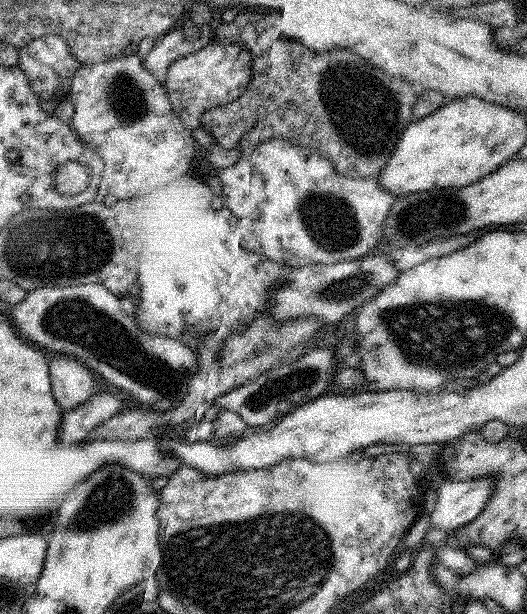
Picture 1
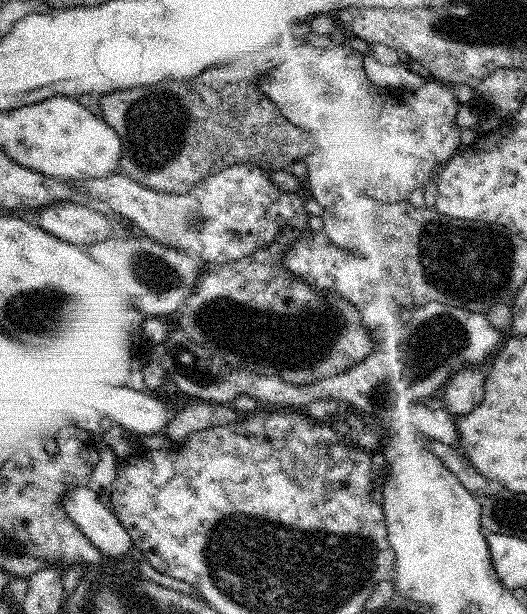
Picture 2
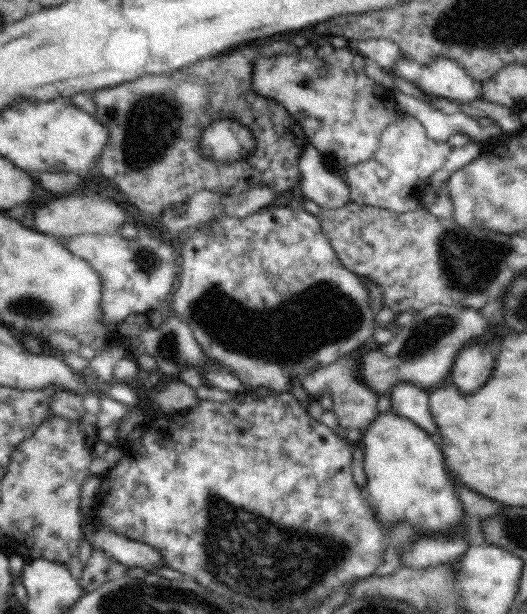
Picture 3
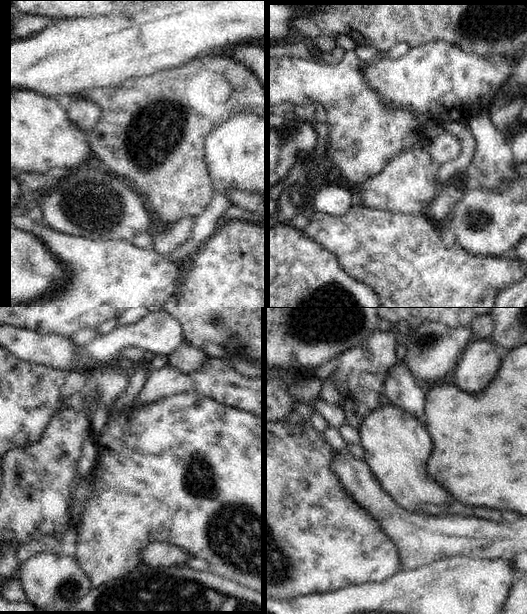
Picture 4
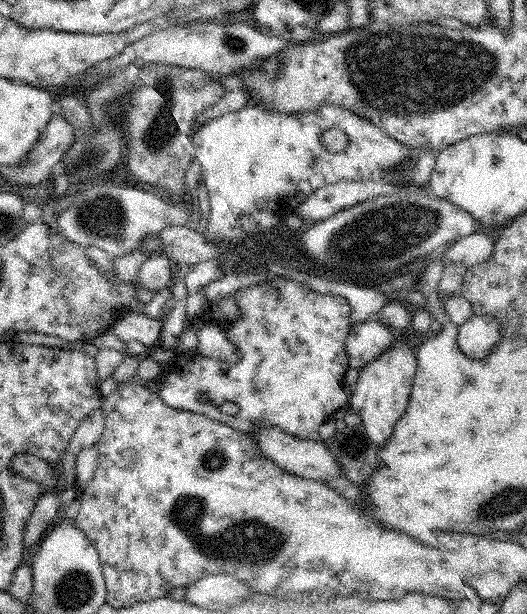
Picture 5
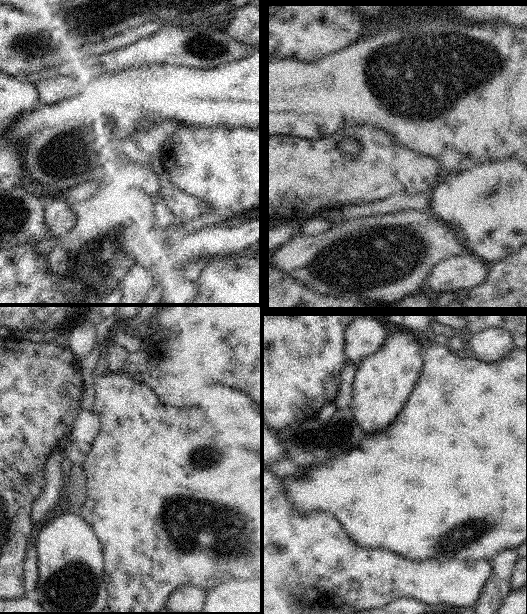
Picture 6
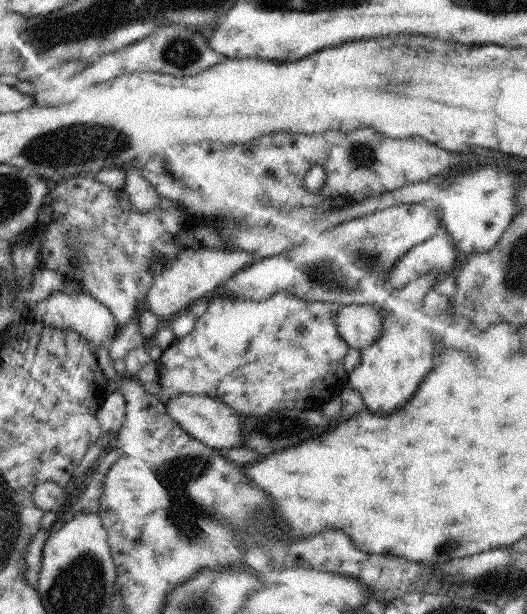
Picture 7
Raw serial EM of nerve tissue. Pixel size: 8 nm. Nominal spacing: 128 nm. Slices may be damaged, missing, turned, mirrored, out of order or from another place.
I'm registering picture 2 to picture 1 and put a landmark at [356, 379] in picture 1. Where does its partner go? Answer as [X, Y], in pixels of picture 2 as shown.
[162, 382]

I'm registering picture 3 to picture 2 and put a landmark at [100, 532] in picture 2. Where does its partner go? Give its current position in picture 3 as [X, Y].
[99, 533]

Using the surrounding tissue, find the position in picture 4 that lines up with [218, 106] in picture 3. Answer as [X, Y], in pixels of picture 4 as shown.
[236, 102]

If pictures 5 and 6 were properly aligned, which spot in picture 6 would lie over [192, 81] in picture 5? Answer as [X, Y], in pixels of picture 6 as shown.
[181, 83]

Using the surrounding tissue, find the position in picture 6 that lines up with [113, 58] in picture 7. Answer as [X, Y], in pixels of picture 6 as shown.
[109, 49]

